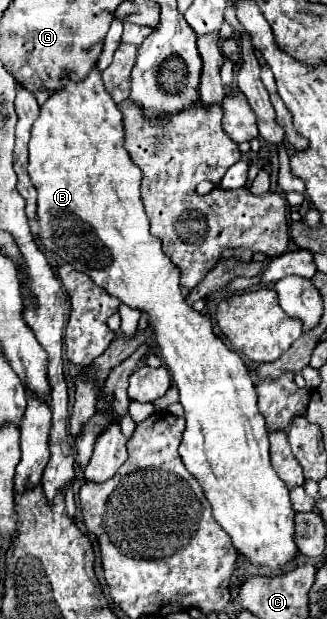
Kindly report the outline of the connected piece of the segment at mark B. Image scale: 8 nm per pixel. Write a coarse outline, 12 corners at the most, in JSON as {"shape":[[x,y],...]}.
{"shape":[[94,67],[52,93],[42,243],[148,315],[240,557],[298,555],[242,357],[186,303]]}

